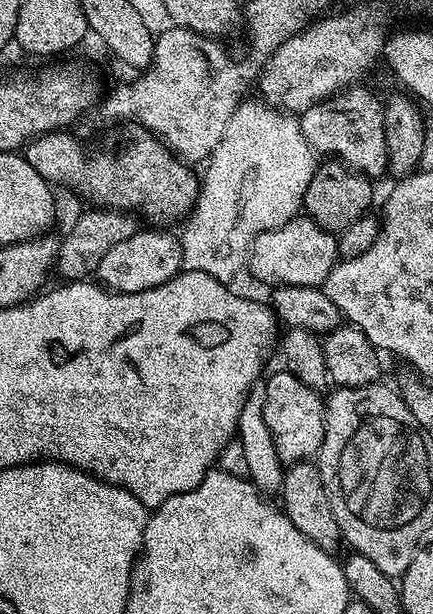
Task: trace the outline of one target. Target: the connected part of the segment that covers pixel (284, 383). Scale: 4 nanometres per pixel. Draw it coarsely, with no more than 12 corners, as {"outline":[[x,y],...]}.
{"outline":[[284,368],[263,382],[283,464],[312,459],[325,435],[322,395]]}

